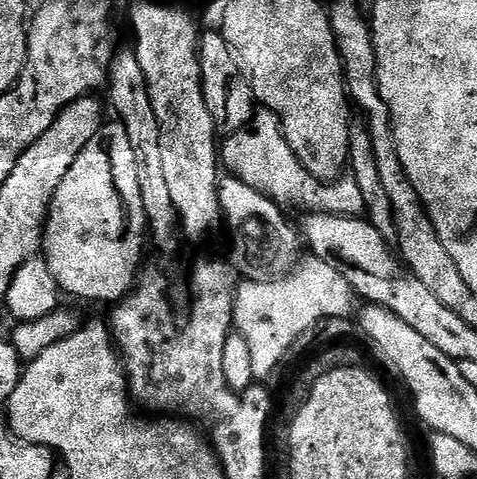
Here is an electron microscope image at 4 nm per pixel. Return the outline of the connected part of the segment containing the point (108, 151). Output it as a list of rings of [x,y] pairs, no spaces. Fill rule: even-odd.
[[[115,119],[112,120],[112,125],[111,122],[103,124],[97,131],[97,135],[93,135],[93,139],[89,139],[89,143],[81,151],[81,155],[77,155],[77,159],[73,159],[73,167],[69,167],[65,179],[61,179],[61,187],[57,187],[57,191],[51,201],[51,210],[47,213],[47,226],[43,228],[42,252],[45,254],[45,260],[49,271],[53,275],[53,279],[57,279],[60,290],[66,296],[68,293],[69,296],[80,297],[83,301],[95,301],[98,297],[115,297],[114,299],[117,299],[124,293],[130,292],[135,285],[133,270],[136,269],[143,259],[143,233],[145,237],[144,225],[146,220],[145,207],[141,203],[141,186],[137,183],[137,167],[131,154],[127,132],[122,123]]]

